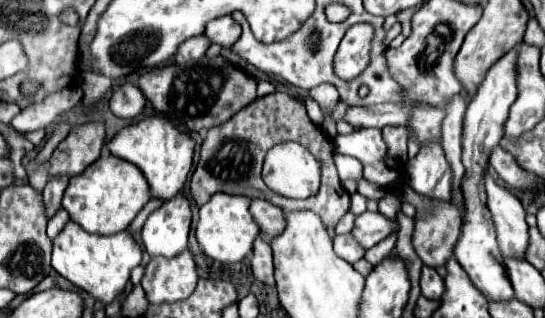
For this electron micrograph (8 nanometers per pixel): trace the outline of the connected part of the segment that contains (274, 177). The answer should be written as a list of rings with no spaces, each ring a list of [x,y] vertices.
[[[299,143],[275,145],[263,165],[263,181],[267,187],[289,199],[307,199],[317,193],[321,165]]]

